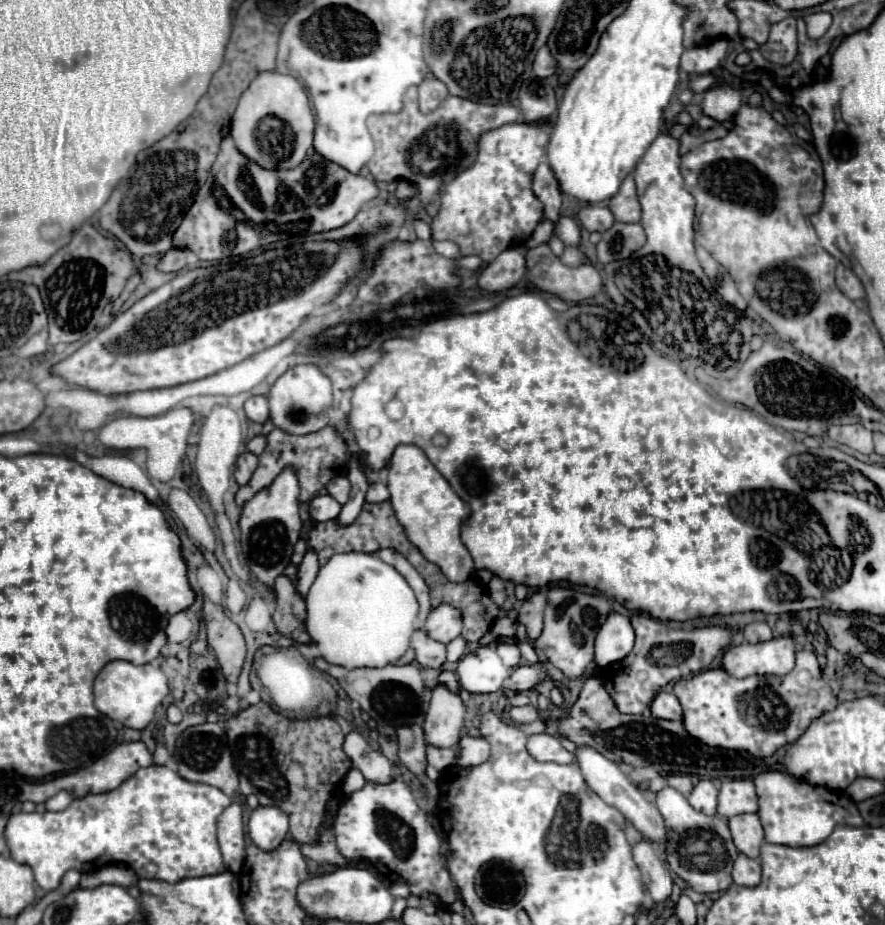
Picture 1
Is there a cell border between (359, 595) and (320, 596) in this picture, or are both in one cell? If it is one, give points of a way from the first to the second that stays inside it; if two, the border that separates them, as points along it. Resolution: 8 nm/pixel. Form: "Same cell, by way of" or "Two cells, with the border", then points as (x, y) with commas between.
Same cell, by way of (339, 601)

